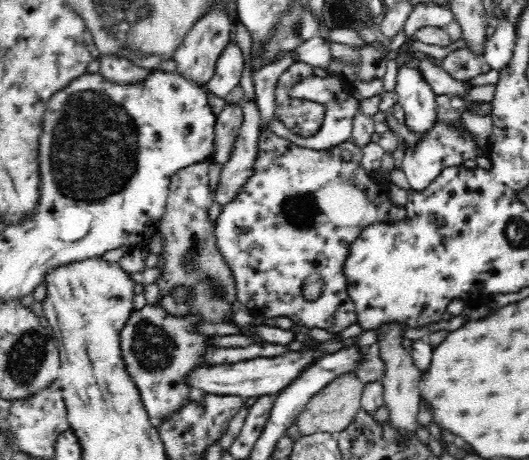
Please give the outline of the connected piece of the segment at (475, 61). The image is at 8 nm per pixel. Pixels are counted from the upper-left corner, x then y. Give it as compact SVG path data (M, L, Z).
M456 49L438 61L455 80L469 82L481 73L484 56L477 56L469 49Z

